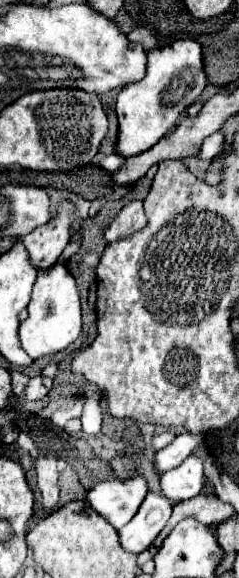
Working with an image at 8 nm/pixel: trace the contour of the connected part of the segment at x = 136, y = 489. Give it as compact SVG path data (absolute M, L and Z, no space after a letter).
M137 475L127 481L103 481L97 483L89 495L89 505L103 515L115 529L127 525L147 495L147 481Z

